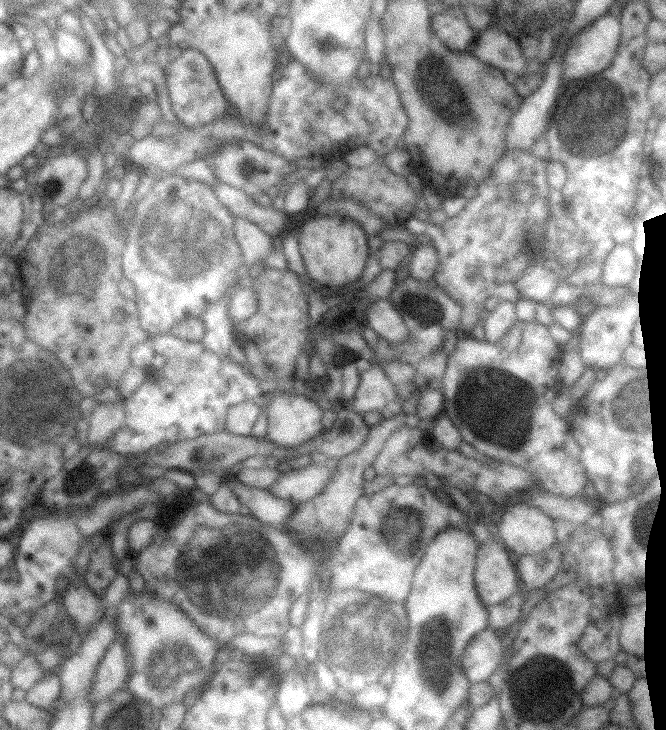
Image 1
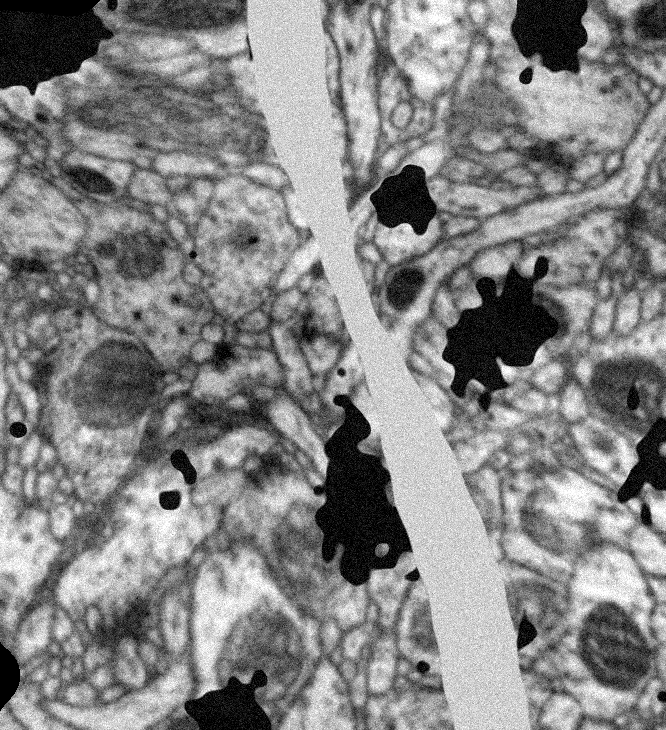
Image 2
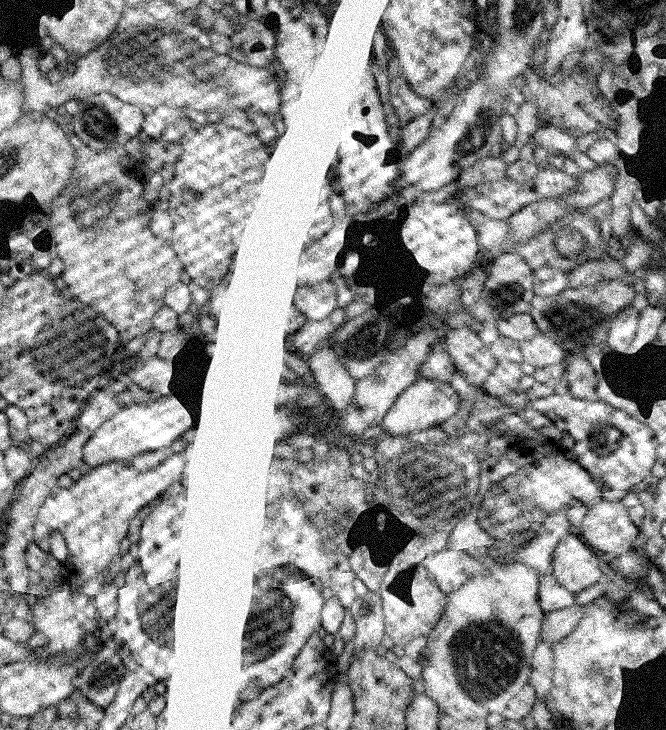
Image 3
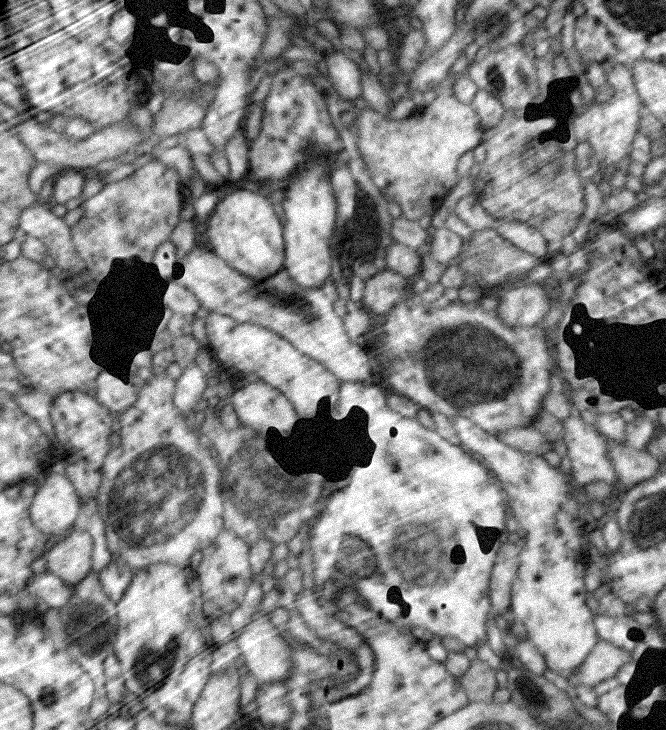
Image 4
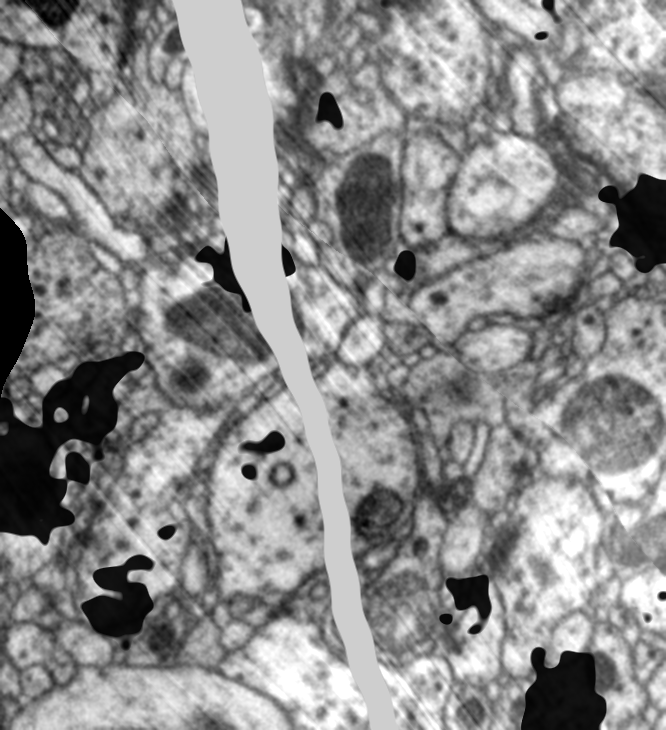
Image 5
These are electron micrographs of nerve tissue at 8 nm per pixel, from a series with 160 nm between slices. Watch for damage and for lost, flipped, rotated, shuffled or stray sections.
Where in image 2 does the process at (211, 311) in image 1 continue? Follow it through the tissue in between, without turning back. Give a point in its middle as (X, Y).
(298, 378)

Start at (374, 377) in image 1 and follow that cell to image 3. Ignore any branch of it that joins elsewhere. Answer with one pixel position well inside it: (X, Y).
(504, 377)

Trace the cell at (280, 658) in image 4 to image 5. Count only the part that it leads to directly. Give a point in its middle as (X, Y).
(464, 538)

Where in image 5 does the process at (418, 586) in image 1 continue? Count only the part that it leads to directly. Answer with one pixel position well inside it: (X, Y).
(545, 560)

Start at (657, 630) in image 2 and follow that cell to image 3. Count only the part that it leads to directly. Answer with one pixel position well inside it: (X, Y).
(559, 623)

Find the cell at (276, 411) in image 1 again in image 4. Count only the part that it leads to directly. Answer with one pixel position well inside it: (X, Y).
(267, 412)

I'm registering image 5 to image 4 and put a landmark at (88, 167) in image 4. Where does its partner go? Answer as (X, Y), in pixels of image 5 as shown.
(664, 86)

